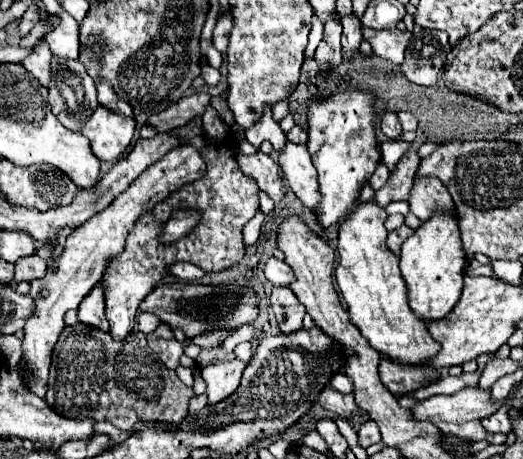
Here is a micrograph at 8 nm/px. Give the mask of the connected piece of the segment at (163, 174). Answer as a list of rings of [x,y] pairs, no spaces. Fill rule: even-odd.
[[[179,147],[171,149],[161,161],[151,165],[145,173],[141,173],[135,183],[121,193],[105,211],[97,213],[83,225],[79,225],[69,237],[63,257],[57,261],[57,273],[47,271],[43,279],[31,283],[31,297],[35,301],[35,313],[25,323],[25,337],[23,337],[23,357],[19,361],[19,377],[27,385],[31,393],[37,397],[45,397],[47,393],[47,375],[49,375],[49,361],[53,353],[53,345],[61,329],[65,327],[63,315],[69,309],[77,309],[85,295],[99,283],[107,263],[111,257],[119,255],[125,247],[125,239],[131,233],[139,215],[151,211],[159,201],[163,201],[175,189],[193,183],[205,177],[207,167],[195,147]]]

